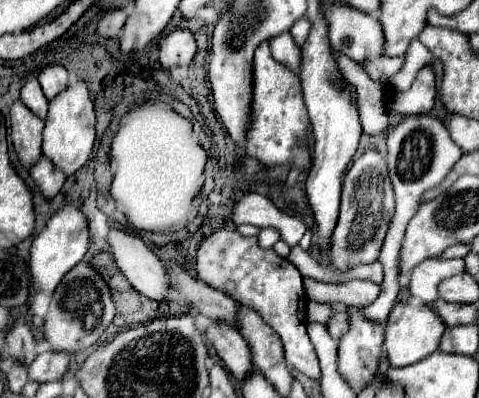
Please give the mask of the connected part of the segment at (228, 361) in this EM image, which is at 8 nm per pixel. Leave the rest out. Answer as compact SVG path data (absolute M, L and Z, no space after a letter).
M212 322L206 330L206 340L216 348L220 360L238 380L244 380L248 372L254 368L248 344L244 342L236 326L228 326L224 322Z

